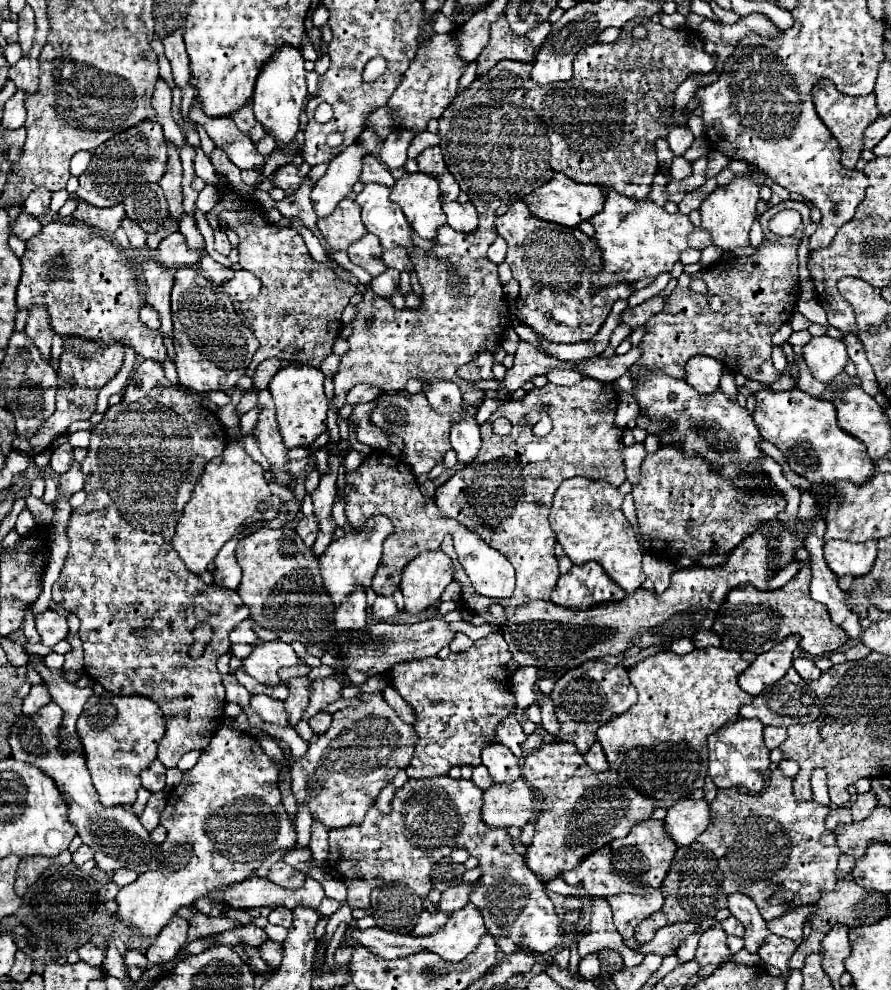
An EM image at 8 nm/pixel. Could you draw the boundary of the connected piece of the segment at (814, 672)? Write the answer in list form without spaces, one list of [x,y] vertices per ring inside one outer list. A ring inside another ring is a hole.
[[[795,658],[793,668],[799,672],[803,680],[817,680],[821,676],[821,670],[815,666],[811,658]]]

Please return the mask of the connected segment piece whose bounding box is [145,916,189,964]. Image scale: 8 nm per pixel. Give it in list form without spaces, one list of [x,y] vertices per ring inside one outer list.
[[[175,916],[171,918],[171,924],[163,928],[163,932],[155,938],[155,942],[147,950],[147,960],[151,964],[163,964],[169,962],[177,950],[187,942],[187,932],[189,932],[189,922]]]

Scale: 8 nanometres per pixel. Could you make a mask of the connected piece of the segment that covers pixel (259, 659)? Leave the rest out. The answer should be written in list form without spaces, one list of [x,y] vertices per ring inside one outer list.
[[[275,640],[275,642],[265,642],[263,646],[255,646],[253,654],[243,660],[243,666],[259,682],[275,686],[275,684],[285,682],[279,676],[281,668],[297,666],[301,662],[303,660],[295,654],[295,650],[289,644]]]

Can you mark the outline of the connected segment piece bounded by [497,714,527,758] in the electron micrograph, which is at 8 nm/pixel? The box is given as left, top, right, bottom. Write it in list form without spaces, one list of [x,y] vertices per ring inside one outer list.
[[[515,714],[507,716],[507,720],[503,720],[503,724],[497,726],[497,738],[499,738],[501,744],[505,744],[507,748],[511,748],[511,752],[517,758],[521,757],[523,753],[521,745],[525,742],[527,736],[523,732],[522,727],[519,726]]]

